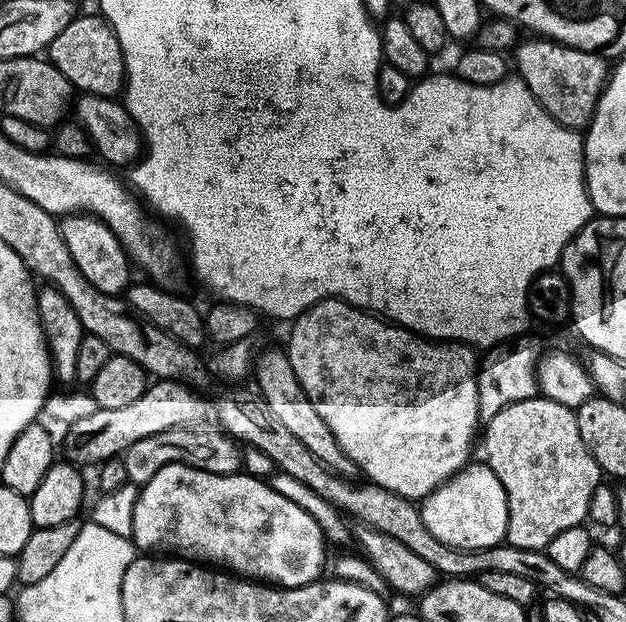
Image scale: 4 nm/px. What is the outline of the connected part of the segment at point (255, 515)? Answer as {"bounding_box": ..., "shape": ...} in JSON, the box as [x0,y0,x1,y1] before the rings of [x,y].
{"bounding_box":[131,463,326,587],"shape":[[[171,463],[158,469],[158,473],[139,488],[131,540],[144,553],[167,553],[204,565],[219,565],[245,579],[282,587],[301,587],[317,582],[324,567],[326,548],[324,534],[314,517],[310,517],[306,509],[294,505],[294,501],[282,497],[282,493],[274,493],[263,478],[247,473],[219,475],[190,467],[187,463]]]}

